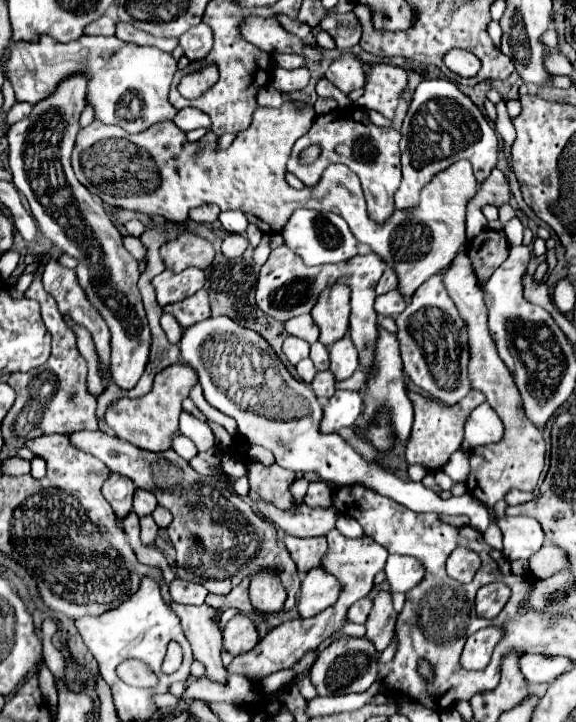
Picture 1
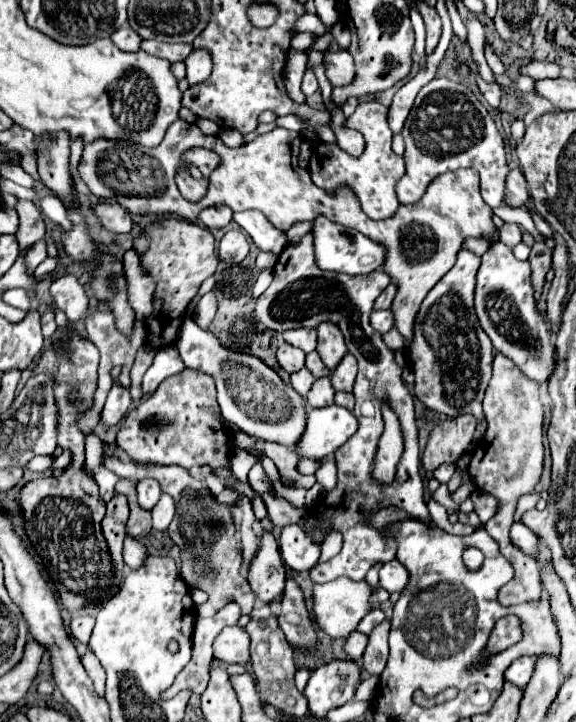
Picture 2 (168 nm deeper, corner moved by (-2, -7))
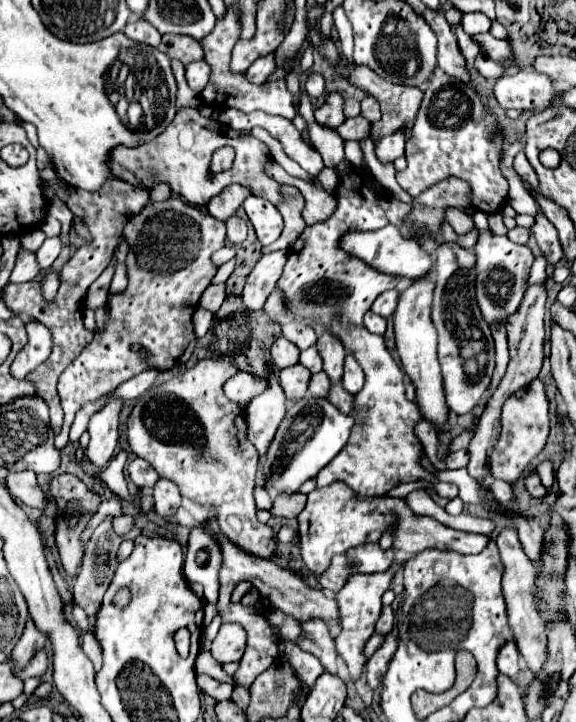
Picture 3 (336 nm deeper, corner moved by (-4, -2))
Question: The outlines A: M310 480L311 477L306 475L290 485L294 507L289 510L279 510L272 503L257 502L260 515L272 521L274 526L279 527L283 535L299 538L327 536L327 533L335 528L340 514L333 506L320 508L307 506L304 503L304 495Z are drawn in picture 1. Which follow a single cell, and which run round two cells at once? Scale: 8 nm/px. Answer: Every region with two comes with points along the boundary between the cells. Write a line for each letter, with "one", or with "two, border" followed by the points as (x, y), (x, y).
A: one

